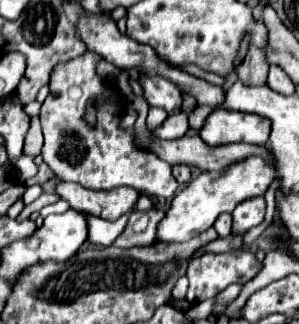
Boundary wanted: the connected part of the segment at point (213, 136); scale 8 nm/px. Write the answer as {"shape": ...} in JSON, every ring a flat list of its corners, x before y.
{"shape":[[213,111,203,129,201,139,207,145,225,145,225,143,253,143,267,145,271,133,271,121,267,117,259,117,255,113,241,111]]}

